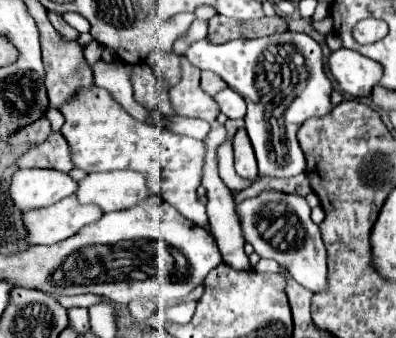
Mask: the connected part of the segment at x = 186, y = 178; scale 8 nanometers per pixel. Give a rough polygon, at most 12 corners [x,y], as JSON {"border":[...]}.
{"border":[[78,91],[60,131],[86,173],[148,175],[208,229],[196,197],[204,141],[134,121],[108,91]]}

